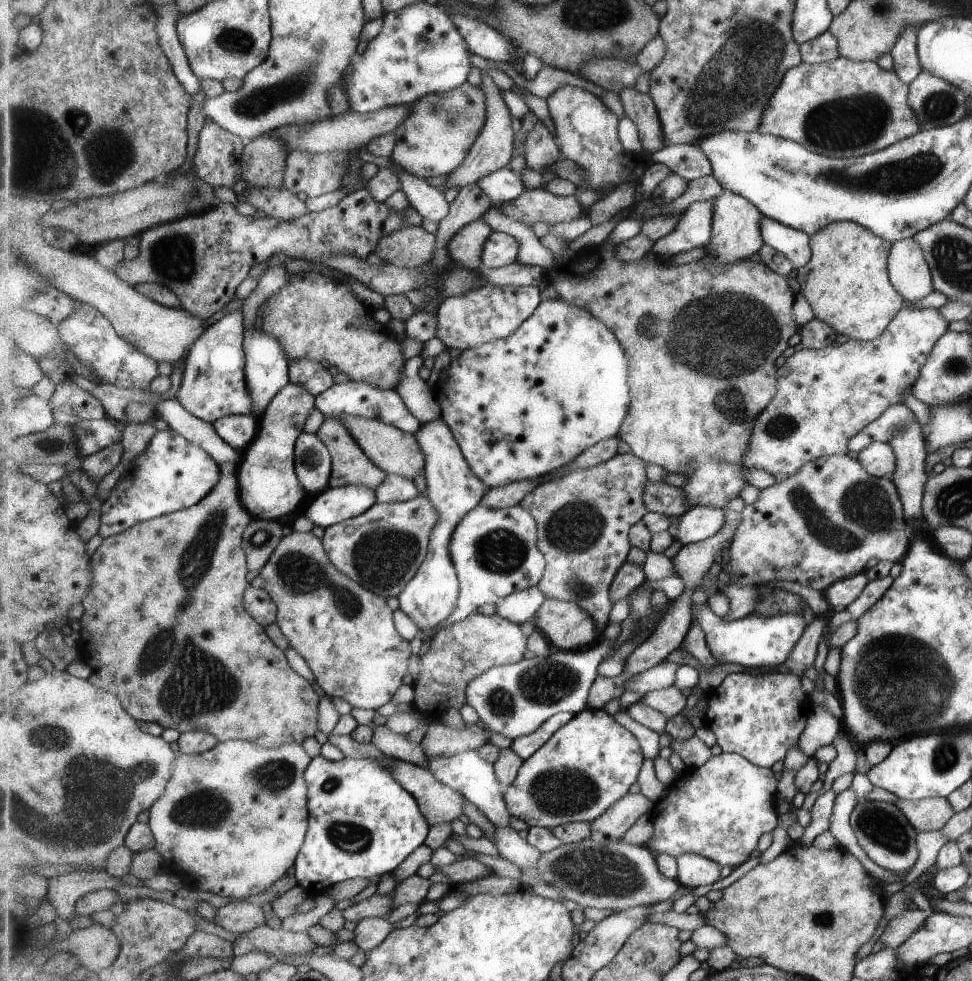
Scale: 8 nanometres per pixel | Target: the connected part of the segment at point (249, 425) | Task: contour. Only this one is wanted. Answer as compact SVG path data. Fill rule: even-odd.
M231 414L219 418L213 424L225 442L244 453L255 442L260 423L259 418L253 414Z

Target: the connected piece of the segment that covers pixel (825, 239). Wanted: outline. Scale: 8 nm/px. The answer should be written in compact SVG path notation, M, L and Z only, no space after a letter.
M835 221L810 234L809 246L811 252L807 264L793 272L814 314L813 319L801 326L801 343L804 348L820 349L831 345L835 342L836 334L862 341L881 335L894 316L905 306L905 300L889 279L887 260L890 254L890 242L856 222Z

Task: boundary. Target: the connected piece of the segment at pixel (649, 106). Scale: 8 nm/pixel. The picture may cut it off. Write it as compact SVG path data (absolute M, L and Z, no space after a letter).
M623 89L619 94L626 116L636 125L645 153L657 152L666 146L662 120L653 97L637 89Z

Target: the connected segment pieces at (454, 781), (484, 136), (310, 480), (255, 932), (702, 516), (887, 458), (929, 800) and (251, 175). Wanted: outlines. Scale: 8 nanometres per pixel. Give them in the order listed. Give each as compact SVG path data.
M478 749L465 750L457 756L451 756L451 758L441 758L441 756L431 758L431 756L427 756L427 762L429 764L426 768L433 772L433 776L439 782L443 782L443 784L460 792L474 806L483 810L492 824L511 827L512 815L507 805L507 798L505 798L505 787L499 781L495 764L481 758L481 752Z
M481 70L483 83L482 89L486 92L487 118L483 130L480 132L478 139L473 147L471 147L470 154L460 164L460 167L451 175L446 185L440 187L442 190L451 188L451 186L464 186L476 183L483 177L509 167L511 159L514 156L513 144L515 144L516 133L513 130L513 118L507 106L506 100L501 96L501 89L495 82L495 79L485 70Z
M304 431L296 444L295 470L309 498L330 488L333 466L330 449L316 433Z
M266 924L239 934L234 941L236 957L261 952L269 955L303 955L315 950L317 944L307 932L295 933L282 927L274 930Z
M695 506L679 517L677 541L685 545L705 541L723 528L725 523L724 508L713 506Z
M873 442L863 448L856 457L859 465L866 470L871 477L885 477L892 475L897 466L894 450L885 442Z
M926 797L920 800L897 798L894 806L901 810L916 833L939 831L954 814L949 802L942 797Z
M269 134L248 142L241 159L246 187L286 188L284 177L288 154L287 144Z

